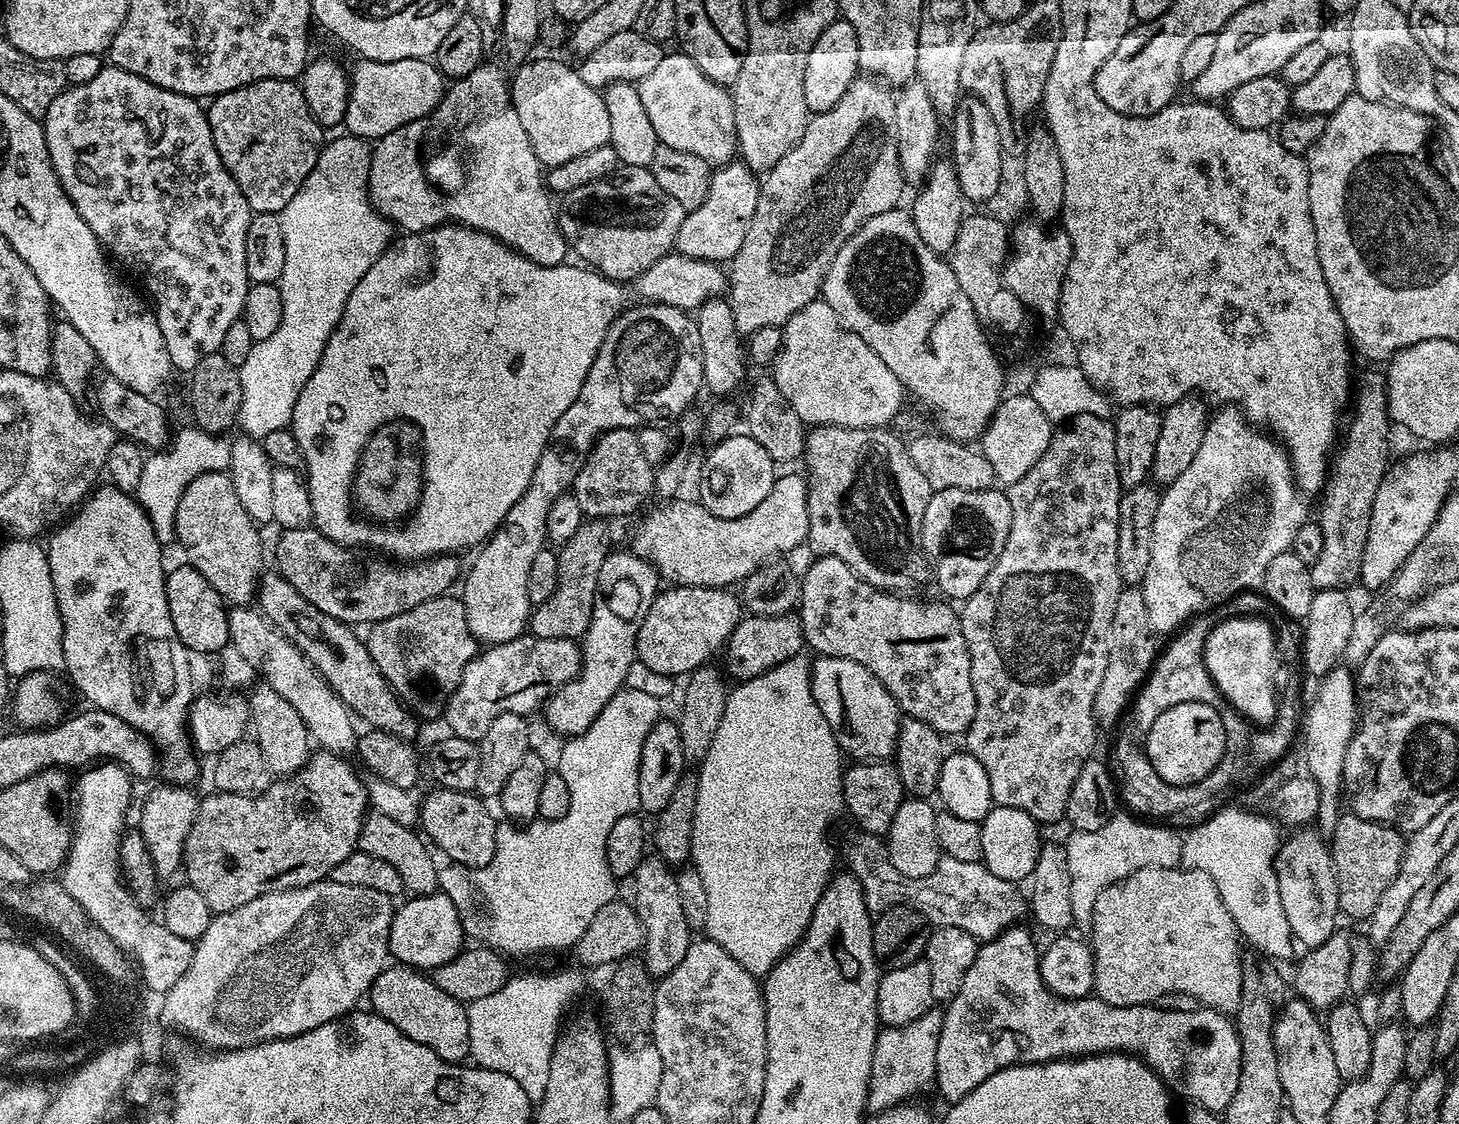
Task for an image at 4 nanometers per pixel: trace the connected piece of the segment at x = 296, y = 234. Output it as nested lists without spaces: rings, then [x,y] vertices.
[[[343,135],[337,140],[329,139],[320,149],[314,170],[306,174],[306,182],[302,182],[298,194],[294,194],[294,198],[290,198],[290,202],[286,202],[286,206],[278,214],[282,226],[282,242],[286,242],[286,266],[282,266],[278,281],[282,294],[282,322],[278,330],[270,334],[270,338],[257,340],[246,362],[242,362],[239,369],[242,406],[238,424],[252,438],[263,438],[273,430],[282,430],[291,425],[298,396],[302,394],[306,382],[310,382],[322,358],[322,350],[326,350],[326,342],[342,318],[350,290],[354,290],[354,286],[362,282],[362,274],[366,274],[366,270],[374,266],[376,259],[394,240],[393,225],[373,208],[372,199],[368,196],[372,161],[369,145],[364,145],[367,143],[359,136]]]

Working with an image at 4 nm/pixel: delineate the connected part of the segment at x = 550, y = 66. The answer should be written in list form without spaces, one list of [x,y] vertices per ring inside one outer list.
[[[529,58],[510,76],[512,105],[518,110],[518,119],[526,129],[526,138],[534,146],[545,169],[562,166],[572,158],[582,158],[590,150],[609,143],[610,117],[603,95],[582,82],[579,71],[560,60]]]

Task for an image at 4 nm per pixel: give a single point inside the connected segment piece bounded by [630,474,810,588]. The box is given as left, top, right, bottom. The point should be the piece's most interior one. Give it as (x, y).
(686, 543)

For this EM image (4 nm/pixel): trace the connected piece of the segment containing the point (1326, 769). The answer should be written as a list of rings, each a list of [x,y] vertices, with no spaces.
[[[1337,666],[1319,681],[1320,689],[1312,700],[1312,705],[1307,705],[1302,716],[1302,740],[1304,736],[1304,760],[1308,763],[1307,775],[1316,780],[1320,787],[1320,810],[1318,815],[1319,827],[1324,830],[1335,828],[1337,820],[1342,815],[1342,785],[1344,782],[1344,763],[1346,762],[1346,750],[1352,741],[1352,735],[1356,732],[1358,723],[1358,705],[1356,702],[1356,682],[1353,673],[1344,666]]]

